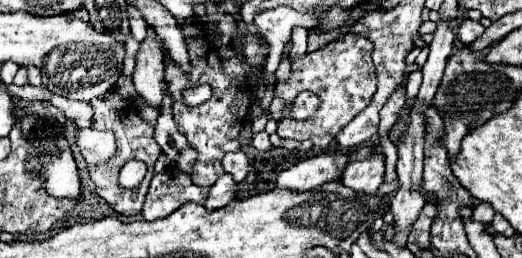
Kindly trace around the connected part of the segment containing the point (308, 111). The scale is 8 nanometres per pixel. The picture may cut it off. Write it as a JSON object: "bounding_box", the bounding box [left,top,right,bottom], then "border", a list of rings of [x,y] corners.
{"bounding_box":[291,91,319,119],"border":[[[301,91],[291,109],[291,119],[309,119],[319,109],[319,97],[313,91]]]}

